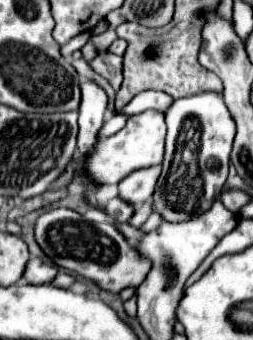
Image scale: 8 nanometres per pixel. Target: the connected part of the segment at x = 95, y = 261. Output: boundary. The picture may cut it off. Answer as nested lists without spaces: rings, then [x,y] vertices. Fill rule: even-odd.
[[[66,207],[42,213],[34,223],[34,237],[40,249],[58,267],[64,267],[110,293],[120,293],[126,287],[138,287],[150,269],[150,263],[132,249],[112,223],[86,221],[80,213]]]

